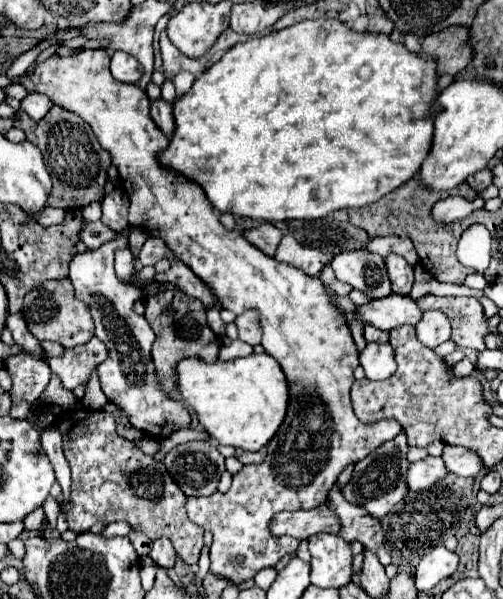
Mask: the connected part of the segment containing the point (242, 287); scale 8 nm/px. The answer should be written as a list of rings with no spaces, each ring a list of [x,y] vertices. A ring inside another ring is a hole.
[[[84,49],[82,53],[78,53],[78,55],[74,55],[74,57],[54,57],[54,55],[52,55],[52,57],[46,59],[44,63],[40,63],[40,65],[36,67],[36,73],[34,73],[32,77],[26,77],[26,79],[22,81],[22,85],[24,85],[30,93],[44,93],[44,95],[48,95],[56,105],[64,107],[66,111],[72,111],[72,113],[80,115],[80,117],[92,127],[96,139],[100,141],[100,145],[102,145],[104,149],[108,149],[108,153],[112,155],[112,163],[114,163],[114,165],[118,167],[118,171],[120,171],[122,187],[124,187],[124,191],[126,191],[128,197],[130,197],[130,217],[128,217],[128,219],[130,219],[130,223],[132,223],[134,227],[142,227],[146,233],[156,233],[156,235],[150,235],[150,237],[160,237],[160,239],[164,239],[166,245],[168,245],[168,249],[170,249],[180,261],[184,261],[184,263],[196,273],[198,279],[202,279],[202,281],[212,289],[212,293],[216,295],[216,299],[220,301],[220,305],[222,305],[224,309],[228,309],[228,311],[232,311],[232,313],[244,313],[244,311],[248,311],[248,309],[256,309],[256,311],[258,311],[258,323],[260,323],[260,327],[262,327],[262,347],[266,349],[268,355],[272,355],[272,357],[280,363],[280,367],[284,369],[284,373],[286,373],[286,377],[288,377],[288,383],[290,383],[290,407],[288,407],[286,419],[284,419],[284,423],[280,425],[280,429],[278,429],[278,433],[274,435],[274,439],[268,443],[268,455],[266,455],[264,463],[260,463],[260,465],[244,465],[242,471],[234,475],[234,481],[232,481],[232,487],[230,487],[228,493],[216,491],[216,493],[212,493],[210,497],[190,497],[188,503],[186,503],[188,517],[190,517],[196,525],[202,525],[206,531],[212,531],[212,533],[214,533],[214,541],[212,541],[212,549],[210,549],[210,559],[212,559],[210,569],[212,569],[212,573],[222,575],[222,577],[228,577],[228,579],[232,579],[234,583],[242,583],[242,581],[246,581],[246,579],[252,579],[260,569],[276,567],[276,563],[278,563],[282,557],[295,553],[300,543],[297,539],[290,536],[276,537],[272,535],[272,533],[270,533],[270,519],[272,519],[276,513],[280,513],[280,511],[314,509],[316,505],[324,503],[326,497],[328,497],[328,491],[330,491],[332,485],[336,483],[336,477],[342,473],[342,469],[346,469],[346,467],[352,465],[352,463],[358,463],[358,461],[364,459],[368,453],[372,453],[372,449],[376,449],[378,445],[382,445],[385,442],[394,439],[394,437],[402,431],[402,428],[395,419],[383,419],[380,423],[376,423],[376,425],[364,425],[364,423],[356,417],[352,408],[352,403],[350,403],[350,387],[352,387],[352,384],[355,381],[354,370],[359,366],[358,351],[356,345],[354,345],[354,339],[352,339],[352,335],[350,335],[348,321],[344,319],[344,311],[342,311],[340,307],[334,305],[334,293],[332,293],[318,277],[310,277],[310,275],[306,275],[306,273],[304,273],[302,269],[298,269],[298,267],[292,267],[292,265],[288,265],[288,263],[280,263],[280,261],[276,261],[274,257],[264,255],[260,249],[256,249],[256,247],[252,247],[248,241],[244,241],[244,237],[242,237],[240,231],[236,231],[236,229],[226,229],[226,227],[218,221],[218,217],[216,217],[216,213],[214,213],[214,209],[212,209],[212,205],[210,205],[206,193],[200,189],[200,185],[194,183],[194,181],[190,181],[190,179],[180,177],[180,173],[176,173],[176,171],[164,167],[164,165],[158,161],[158,153],[164,151],[164,149],[168,147],[170,141],[168,141],[168,137],[164,137],[164,133],[156,127],[156,123],[154,123],[152,117],[150,117],[150,99],[148,99],[146,91],[140,89],[138,85],[126,85],[126,83],[120,83],[120,81],[116,81],[116,79],[110,75],[110,55],[108,55],[106,51],[102,51],[102,49]]]

